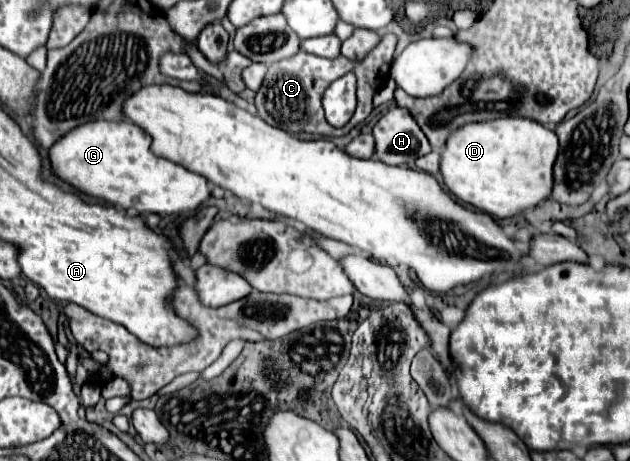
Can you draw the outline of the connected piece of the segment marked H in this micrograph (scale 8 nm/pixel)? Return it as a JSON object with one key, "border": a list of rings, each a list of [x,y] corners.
{"border":[[[403,107],[389,109],[377,121],[377,125],[373,129],[373,135],[375,135],[375,143],[377,143],[375,159],[379,159],[379,161],[383,161],[387,165],[411,165],[411,163],[415,163],[417,157],[423,157],[423,155],[427,155],[431,151],[431,145],[429,145],[427,137],[423,135],[423,131],[419,129],[417,121]]]}

